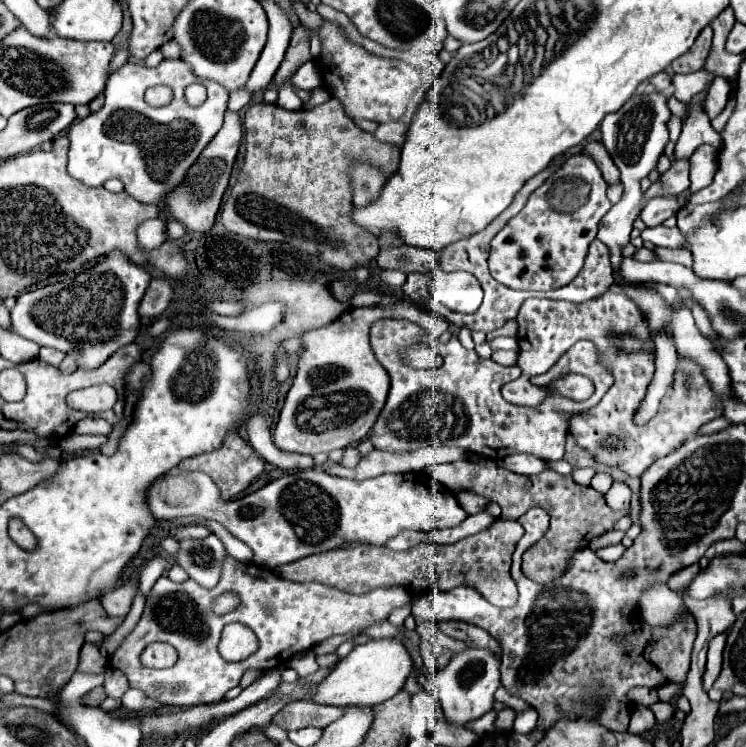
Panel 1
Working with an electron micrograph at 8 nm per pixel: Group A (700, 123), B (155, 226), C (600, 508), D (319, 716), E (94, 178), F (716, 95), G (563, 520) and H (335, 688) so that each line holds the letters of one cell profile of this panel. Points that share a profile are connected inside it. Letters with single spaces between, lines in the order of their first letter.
A
B
C G
D
E
F
H

